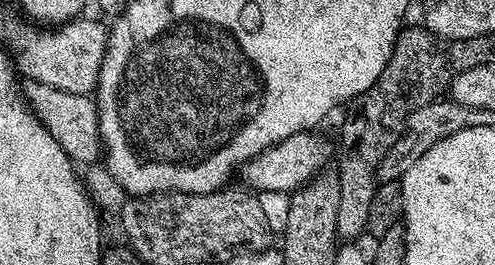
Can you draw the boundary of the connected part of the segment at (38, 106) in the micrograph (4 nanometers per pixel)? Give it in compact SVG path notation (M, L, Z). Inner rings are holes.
M28 80L22 88L22 95L32 113L54 134L54 142L66 150L72 163L87 166L97 163L102 156L98 110L92 96L66 94L66 90L54 90L54 86L40 84L37 80Z

